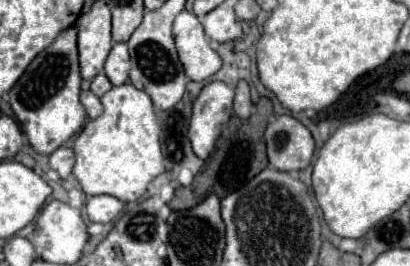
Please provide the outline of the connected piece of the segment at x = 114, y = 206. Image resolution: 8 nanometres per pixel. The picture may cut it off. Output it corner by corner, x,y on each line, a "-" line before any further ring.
94,195
86,203
86,213
88,213
90,221
110,223
112,219
118,217
122,207
124,207
124,203
112,195

